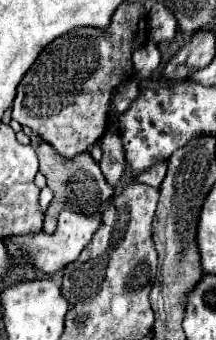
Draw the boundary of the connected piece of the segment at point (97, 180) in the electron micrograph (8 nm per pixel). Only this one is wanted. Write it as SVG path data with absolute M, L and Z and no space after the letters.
M24 128L24 132L30 136L32 146L34 146L36 154L38 154L40 172L46 174L48 186L54 190L54 200L50 202L50 206L48 206L48 210L44 214L44 230L48 234L52 234L56 230L60 210L82 210L84 214L96 214L98 208L102 208L102 204L108 198L112 198L114 188L104 180L104 176L100 172L100 166L96 164L96 160L88 152L76 156L74 160L66 160L48 142L44 142L40 136L36 136L32 130Z

